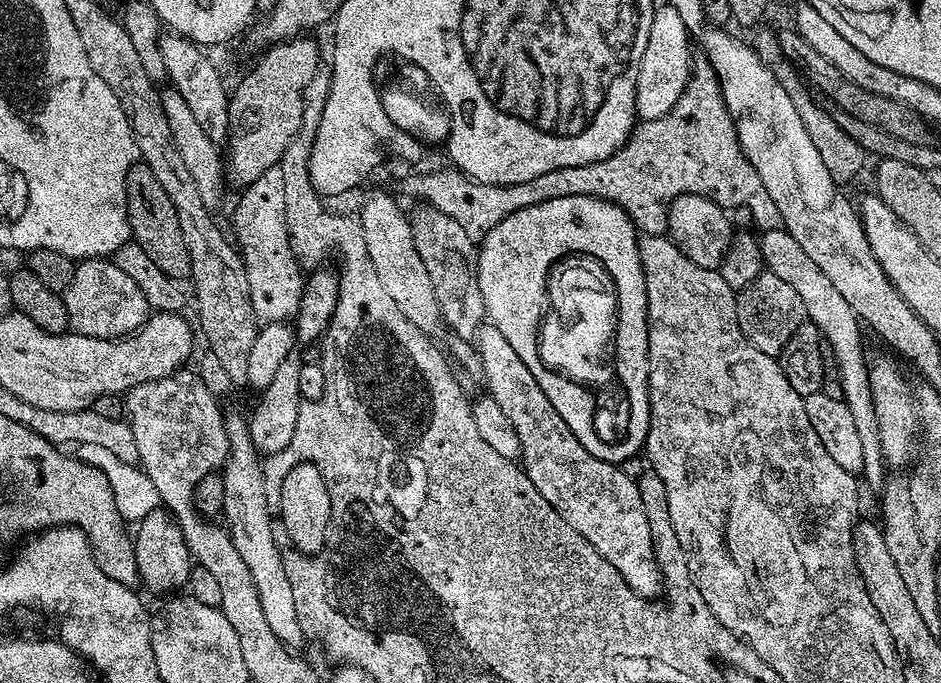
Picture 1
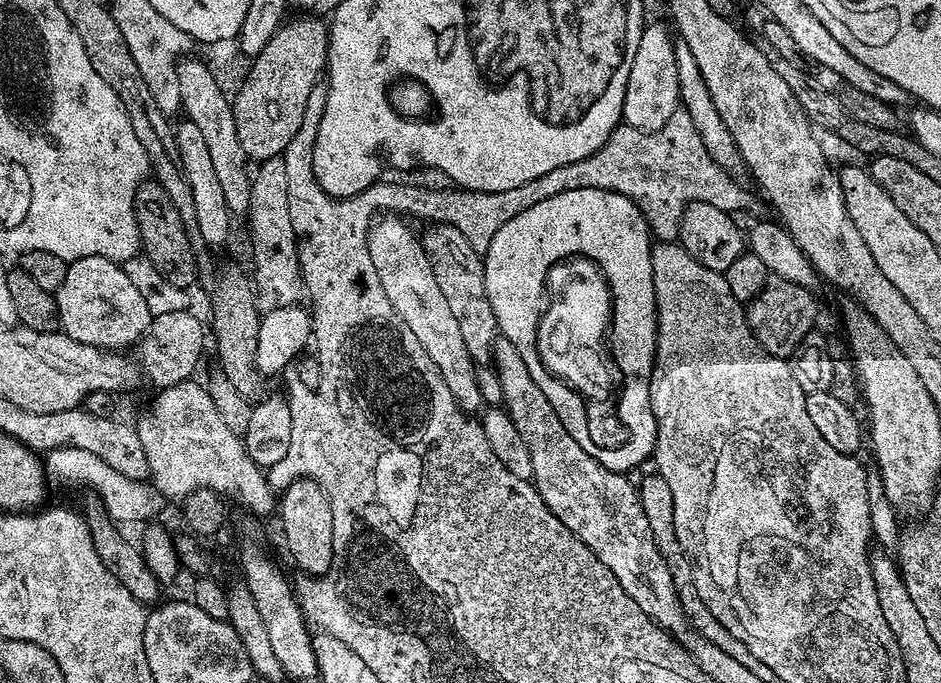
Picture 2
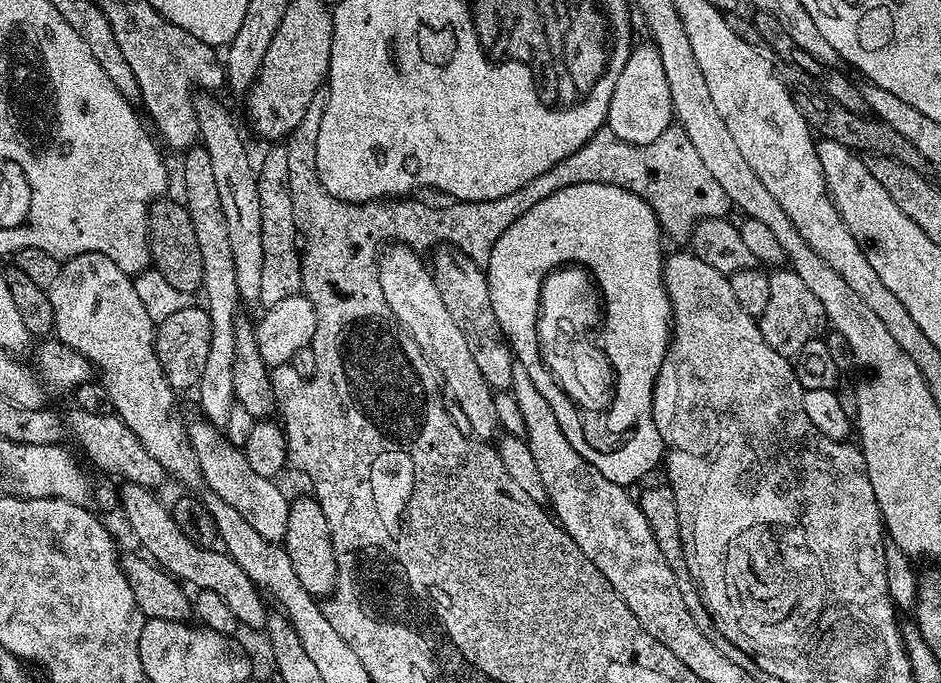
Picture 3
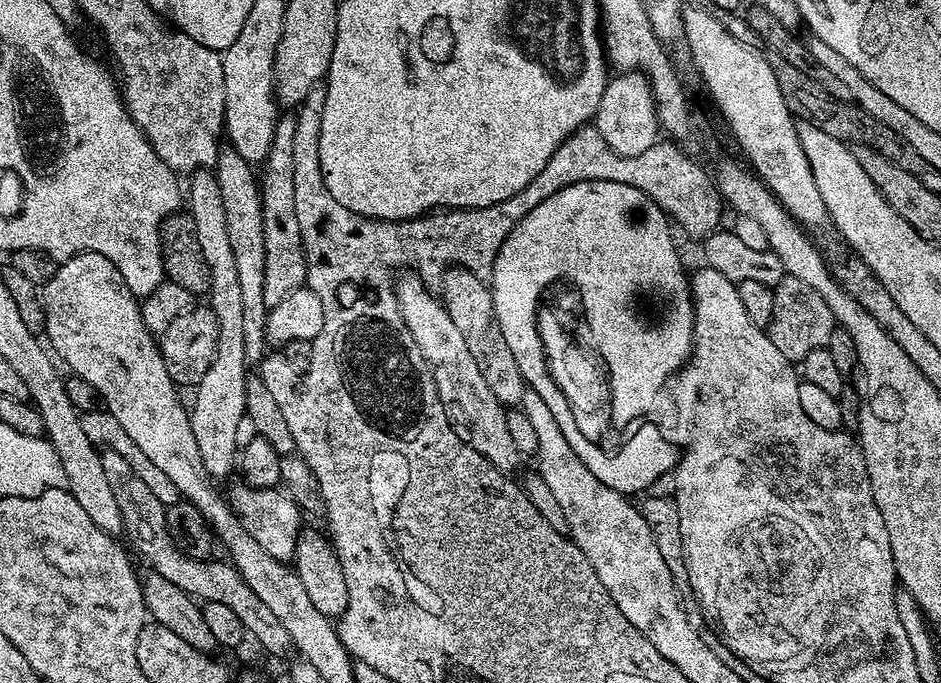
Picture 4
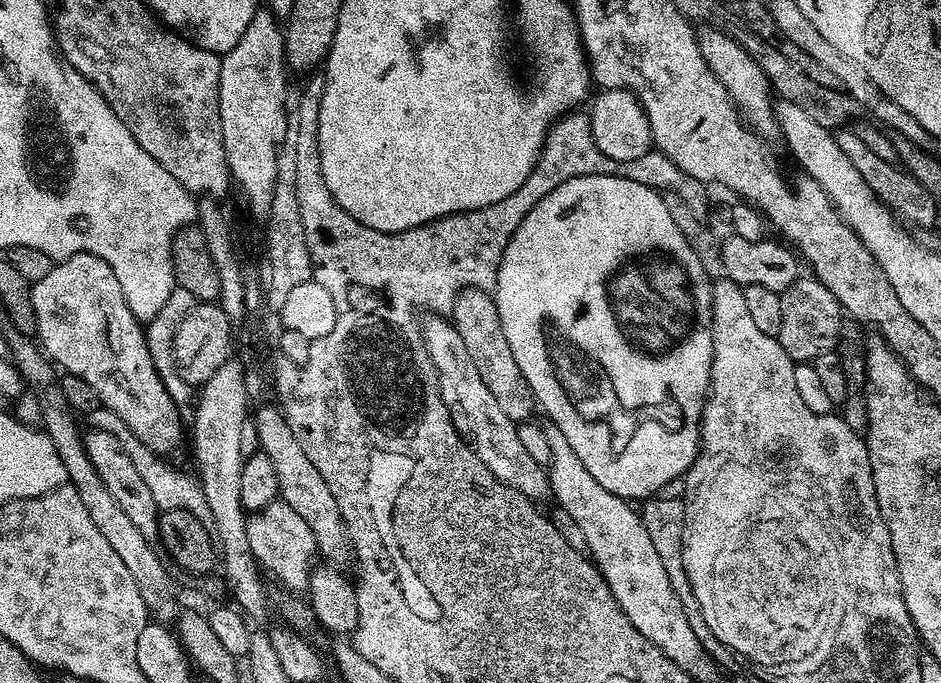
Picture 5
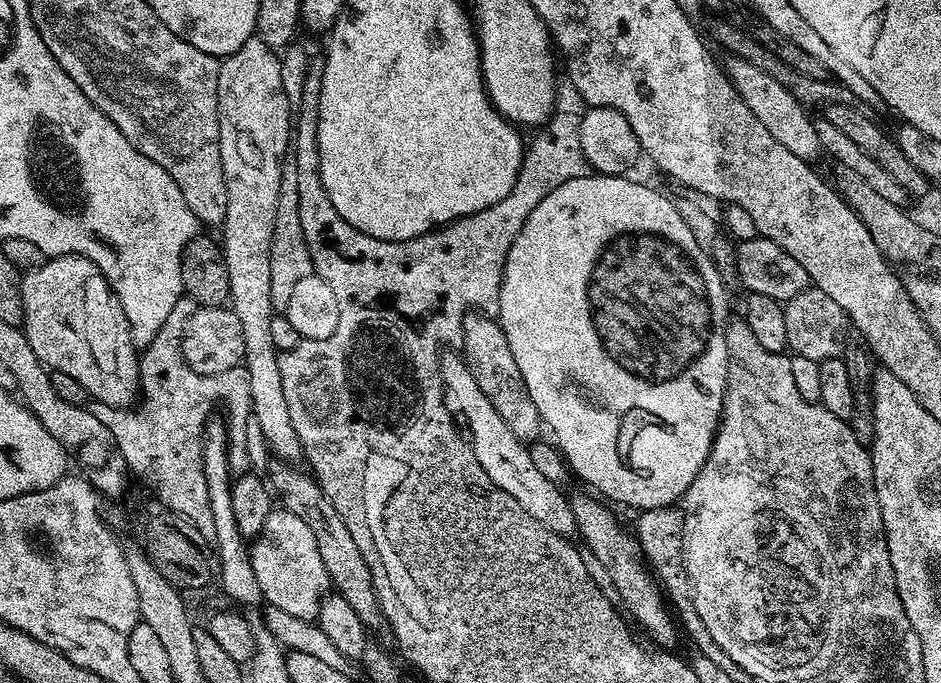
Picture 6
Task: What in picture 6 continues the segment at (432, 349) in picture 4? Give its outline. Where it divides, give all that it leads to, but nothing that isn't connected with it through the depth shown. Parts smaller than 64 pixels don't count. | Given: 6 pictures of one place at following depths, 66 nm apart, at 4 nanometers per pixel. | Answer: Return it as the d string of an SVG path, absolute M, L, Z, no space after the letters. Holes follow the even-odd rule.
M456 350L445 351L448 353L445 356L443 353L438 360L440 381L444 387L444 405L457 429L466 434L470 441L474 458L478 458L478 466L482 466L482 470L486 470L486 478L490 478L498 490L510 494L510 498L514 498L514 502L518 502L518 506L522 506L530 518L542 522L542 526L546 530L554 530L554 534L571 537L576 532L576 523L572 503L567 495L564 497L565 489L548 481L534 467L528 453L529 445L518 439L506 422L502 422L498 410L490 406L490 398L486 398L478 382L474 382L474 374L470 374L463 355L459 351L452 351Z

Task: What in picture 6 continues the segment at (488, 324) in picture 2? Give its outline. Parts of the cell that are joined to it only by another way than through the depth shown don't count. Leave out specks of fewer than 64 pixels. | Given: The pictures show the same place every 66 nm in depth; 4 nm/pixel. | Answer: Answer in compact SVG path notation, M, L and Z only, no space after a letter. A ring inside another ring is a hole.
M479 310L467 312L460 324L458 344L465 362L468 363L470 374L474 374L474 382L478 382L482 394L490 398L490 406L498 410L502 422L506 422L506 426L518 439L535 441L539 437L536 435L542 432L538 406L534 406L534 398L530 398L530 390L526 390L526 378L522 378L522 370L518 370L514 354L510 354L510 342L506 342L506 334L499 323Z

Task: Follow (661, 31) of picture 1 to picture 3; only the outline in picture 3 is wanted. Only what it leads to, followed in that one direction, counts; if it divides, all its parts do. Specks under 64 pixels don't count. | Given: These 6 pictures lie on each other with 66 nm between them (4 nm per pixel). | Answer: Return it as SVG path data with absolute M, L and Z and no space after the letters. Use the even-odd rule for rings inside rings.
M637 43L628 55L626 66L622 66L622 74L618 74L618 83L614 86L614 95L610 98L606 117L607 131L613 132L627 144L649 144L658 138L658 134L673 127L673 124L670 82L666 82L662 58L655 44Z

